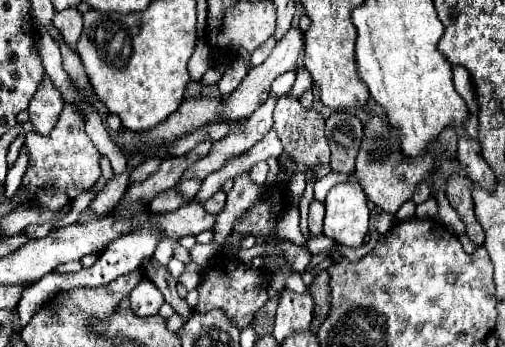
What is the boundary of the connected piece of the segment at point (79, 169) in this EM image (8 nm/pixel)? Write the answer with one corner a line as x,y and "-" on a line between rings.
64,105
56,127
48,135
26,133
24,149
28,153
28,167
22,177
22,185
16,195
22,195
18,207
38,205
48,211
60,211
68,201
74,201
82,191
90,189
100,177
100,151
84,133
84,119
82,113
72,107

